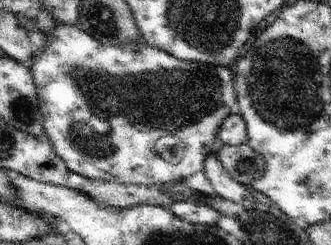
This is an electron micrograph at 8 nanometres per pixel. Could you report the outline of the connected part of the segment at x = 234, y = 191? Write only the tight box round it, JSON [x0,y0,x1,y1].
[203,151,255,211]

